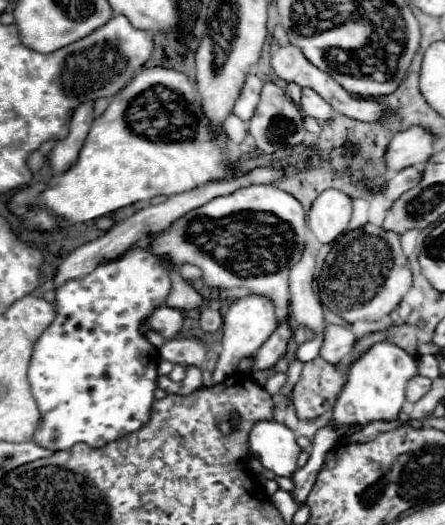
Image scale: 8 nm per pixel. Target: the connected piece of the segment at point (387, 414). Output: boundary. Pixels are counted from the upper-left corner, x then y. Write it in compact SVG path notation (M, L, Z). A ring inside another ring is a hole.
M378 342L350 366L346 384L336 400L330 422L326 426L318 428L316 436L312 438L310 460L306 462L306 466L296 470L296 474L292 478L296 484L296 490L292 492L292 496L296 498L298 504L306 502L306 496L310 494L310 490L314 486L316 474L320 472L320 468L324 464L328 450L332 450L342 436L346 436L350 430L354 430L360 424L368 424L374 420L396 420L398 418L402 402L406 400L406 384L416 374L418 374L416 358L406 354L402 348L398 348L396 344L390 344L390 342Z

